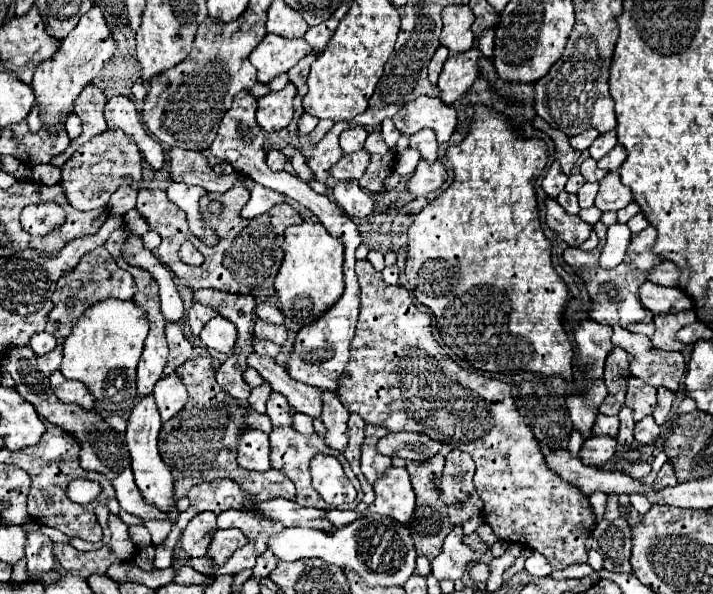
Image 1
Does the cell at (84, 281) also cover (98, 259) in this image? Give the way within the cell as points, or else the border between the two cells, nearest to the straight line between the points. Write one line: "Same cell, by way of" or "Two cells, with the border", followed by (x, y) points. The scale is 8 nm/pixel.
Same cell, by way of (95, 272)

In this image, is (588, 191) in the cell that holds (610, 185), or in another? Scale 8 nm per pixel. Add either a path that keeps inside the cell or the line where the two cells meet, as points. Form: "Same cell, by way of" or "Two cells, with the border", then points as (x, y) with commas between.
Two cells, with the border (594, 206), (594, 201), (599, 191), (599, 182)

